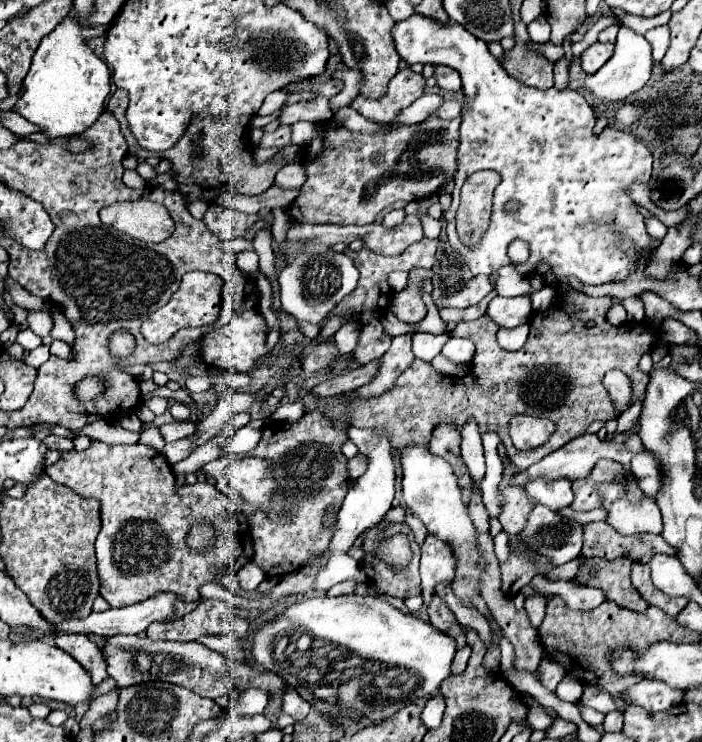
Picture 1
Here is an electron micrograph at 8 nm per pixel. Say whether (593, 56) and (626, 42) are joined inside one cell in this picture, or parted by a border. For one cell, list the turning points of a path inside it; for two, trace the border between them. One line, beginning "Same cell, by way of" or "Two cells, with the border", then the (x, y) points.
Two cells, with the border (588, 75), (600, 70), (601, 66), (606, 64), (607, 60), (613, 56), (614, 43)

